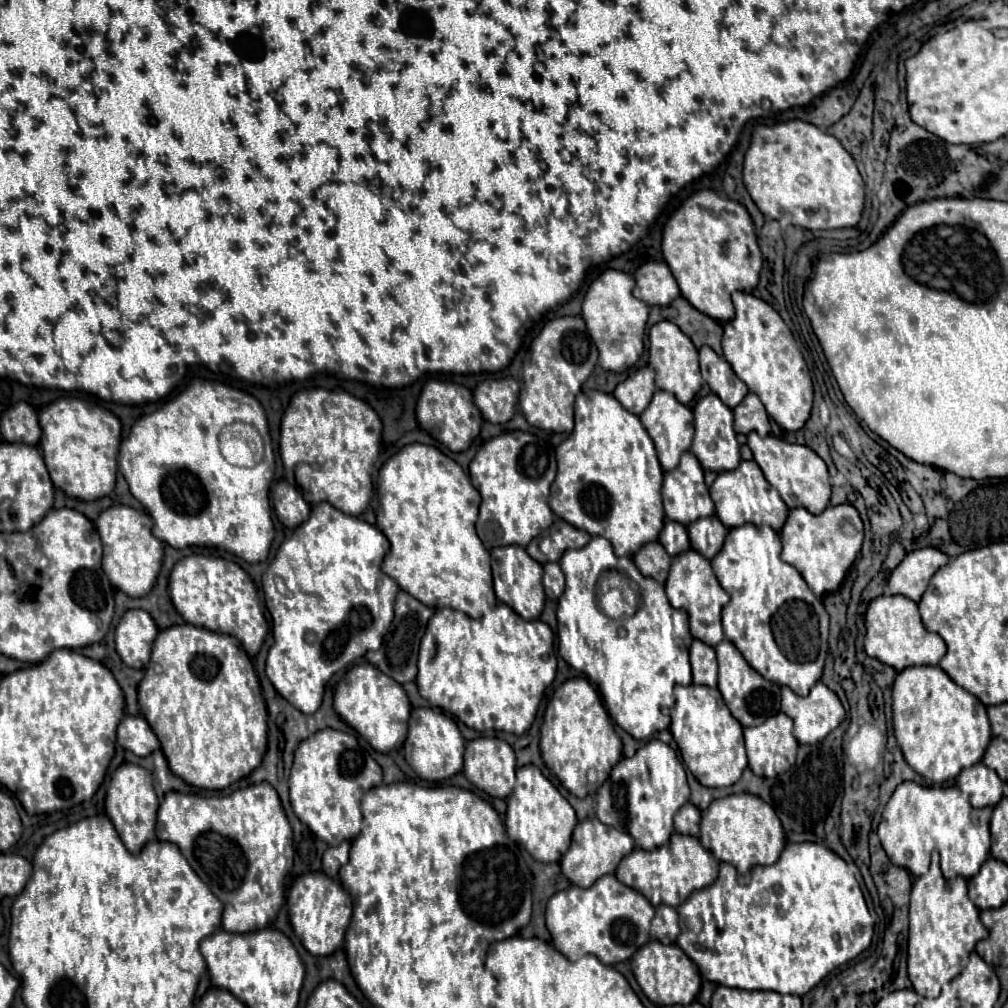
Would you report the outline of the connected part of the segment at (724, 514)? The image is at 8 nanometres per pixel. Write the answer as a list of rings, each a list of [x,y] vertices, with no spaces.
[[[743,460],[739,464],[739,468],[735,468],[731,472],[721,472],[715,478],[713,486],[709,488],[709,492],[711,492],[711,498],[715,502],[715,516],[727,528],[735,528],[735,526],[743,526],[743,524],[751,522],[755,526],[767,524],[775,532],[781,532],[781,528],[787,520],[787,514],[789,514],[789,508],[779,498],[779,492],[773,486],[767,484],[767,480],[763,478],[761,468],[753,460],[751,462]]]

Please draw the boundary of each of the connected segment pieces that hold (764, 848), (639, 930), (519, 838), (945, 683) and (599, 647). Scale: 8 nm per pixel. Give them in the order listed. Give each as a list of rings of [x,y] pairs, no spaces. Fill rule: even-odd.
[[[731,794],[715,800],[701,820],[699,840],[719,862],[733,864],[741,874],[755,866],[773,864],[785,848],[785,834],[775,810],[753,794]]]
[[[607,874],[591,888],[569,886],[567,890],[553,894],[547,902],[545,922],[555,950],[565,958],[577,960],[591,954],[601,964],[611,966],[629,960],[639,946],[649,942],[649,924],[653,914],[655,908],[643,894],[623,886],[613,874]]]
[[[523,766],[517,770],[517,784],[513,794],[507,798],[505,814],[505,828],[513,842],[523,844],[539,862],[559,862],[559,858],[567,852],[567,842],[571,840],[575,824],[575,810],[537,766]]]
[[[913,666],[897,674],[893,684],[893,728],[907,764],[931,784],[953,780],[967,766],[981,762],[991,742],[991,726],[985,706],[971,692],[957,686],[939,666]]]
[[[593,536],[591,542],[579,550],[567,550],[559,564],[561,564],[561,570],[567,580],[567,588],[565,588],[563,596],[559,598],[559,608],[557,608],[557,620],[559,620],[557,636],[559,636],[561,658],[575,670],[583,672],[597,686],[611,718],[633,738],[645,740],[651,734],[669,728],[669,720],[671,720],[669,712],[673,706],[673,688],[677,684],[681,684],[681,686],[691,684],[689,646],[691,646],[693,638],[687,630],[687,614],[683,610],[675,610],[669,604],[663,586],[659,582],[655,582],[653,578],[643,576],[631,558],[615,556],[611,542],[607,542],[607,538],[603,538],[603,536]],[[603,570],[621,570],[639,584],[643,600],[631,618],[611,620],[601,612],[597,598],[595,598],[595,582]]]

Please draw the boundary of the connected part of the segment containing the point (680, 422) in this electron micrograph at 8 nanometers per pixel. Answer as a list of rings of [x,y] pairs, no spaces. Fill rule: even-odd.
[[[657,390],[651,404],[647,406],[647,410],[639,416],[645,430],[649,432],[653,444],[655,444],[655,450],[657,450],[657,456],[659,456],[659,462],[661,462],[661,468],[665,472],[673,470],[675,466],[679,466],[679,458],[683,452],[687,452],[691,448],[693,439],[693,412],[689,406],[677,402],[677,398],[671,394],[671,392],[665,392],[665,390]]]

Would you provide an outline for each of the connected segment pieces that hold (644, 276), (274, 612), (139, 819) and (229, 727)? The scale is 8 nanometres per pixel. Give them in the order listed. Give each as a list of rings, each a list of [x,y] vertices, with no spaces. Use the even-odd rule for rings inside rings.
[[[647,262],[635,272],[635,296],[647,306],[669,306],[681,292],[665,262]]]
[[[319,502],[311,508],[309,520],[293,532],[293,538],[279,546],[275,560],[265,570],[263,596],[273,618],[273,646],[266,660],[266,675],[275,690],[299,712],[313,714],[321,704],[327,680],[347,668],[349,662],[381,646],[399,592],[397,582],[381,572],[387,550],[389,542],[379,528],[335,510],[329,502]],[[309,632],[313,632],[313,640],[307,638]]]
[[[129,762],[121,764],[111,776],[111,784],[107,788],[107,798],[105,798],[105,812],[111,818],[127,850],[131,850],[131,854],[141,852],[143,844],[155,840],[155,816],[158,808],[159,800],[153,790],[151,772],[137,764],[129,764]]]
[[[181,624],[181,626],[171,626],[167,630],[161,630],[159,636],[155,638],[151,662],[145,668],[145,676],[143,676],[141,684],[139,684],[139,708],[141,708],[141,714],[147,718],[149,726],[155,730],[155,734],[157,734],[157,738],[161,742],[161,750],[163,750],[167,762],[169,762],[171,772],[175,776],[179,776],[181,780],[185,780],[187,784],[203,788],[203,790],[229,788],[239,778],[251,774],[261,764],[261,758],[263,758],[263,754],[267,750],[267,706],[265,706],[265,700],[261,696],[261,686],[259,686],[259,680],[255,676],[253,664],[251,664],[247,652],[243,650],[241,642],[235,636],[229,636],[229,634],[217,634],[217,632],[197,628],[197,626],[191,626],[191,624]]]

